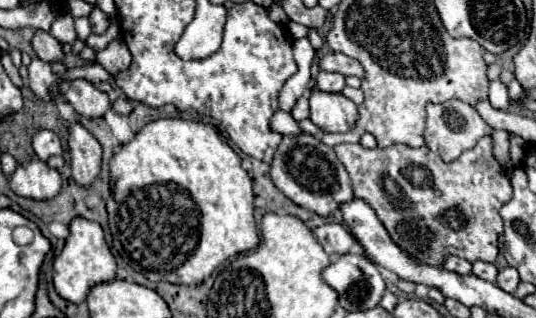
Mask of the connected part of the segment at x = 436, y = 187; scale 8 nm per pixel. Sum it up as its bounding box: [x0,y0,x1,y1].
[335,136,511,266]

